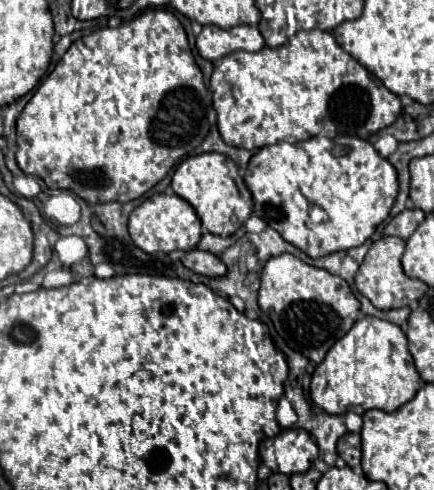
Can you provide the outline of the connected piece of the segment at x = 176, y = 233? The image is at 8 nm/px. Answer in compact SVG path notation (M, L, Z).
M154 194L152 198L146 198L132 214L128 222L128 232L132 236L132 242L152 254L152 252L172 252L172 250L192 250L200 236L202 236L202 224L196 216L194 208L176 194Z

